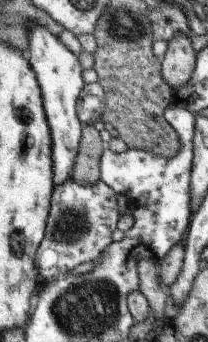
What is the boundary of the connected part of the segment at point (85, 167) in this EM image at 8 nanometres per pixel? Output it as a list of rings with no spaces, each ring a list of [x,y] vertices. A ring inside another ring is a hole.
[[[88,123],[83,127],[80,149],[77,150],[75,165],[72,167],[70,178],[78,184],[92,184],[99,181],[99,163],[103,153],[99,133]]]

